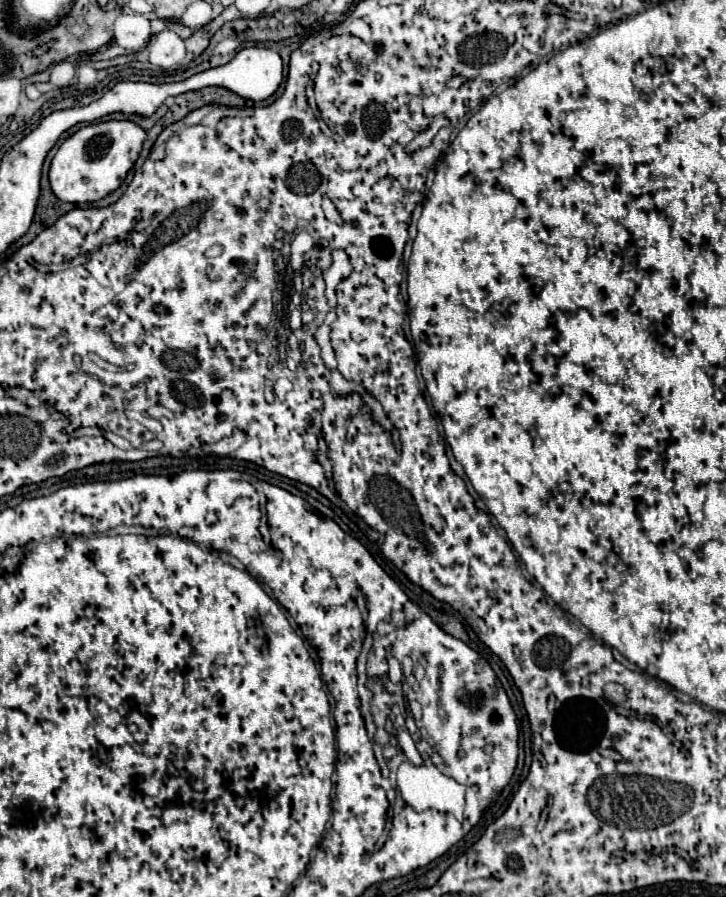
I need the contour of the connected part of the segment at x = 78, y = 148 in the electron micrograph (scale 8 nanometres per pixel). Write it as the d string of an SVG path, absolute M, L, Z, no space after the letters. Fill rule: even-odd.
M109 119L81 127L63 141L51 161L49 183L61 201L93 203L115 191L135 165L145 141L145 129L127 119Z

